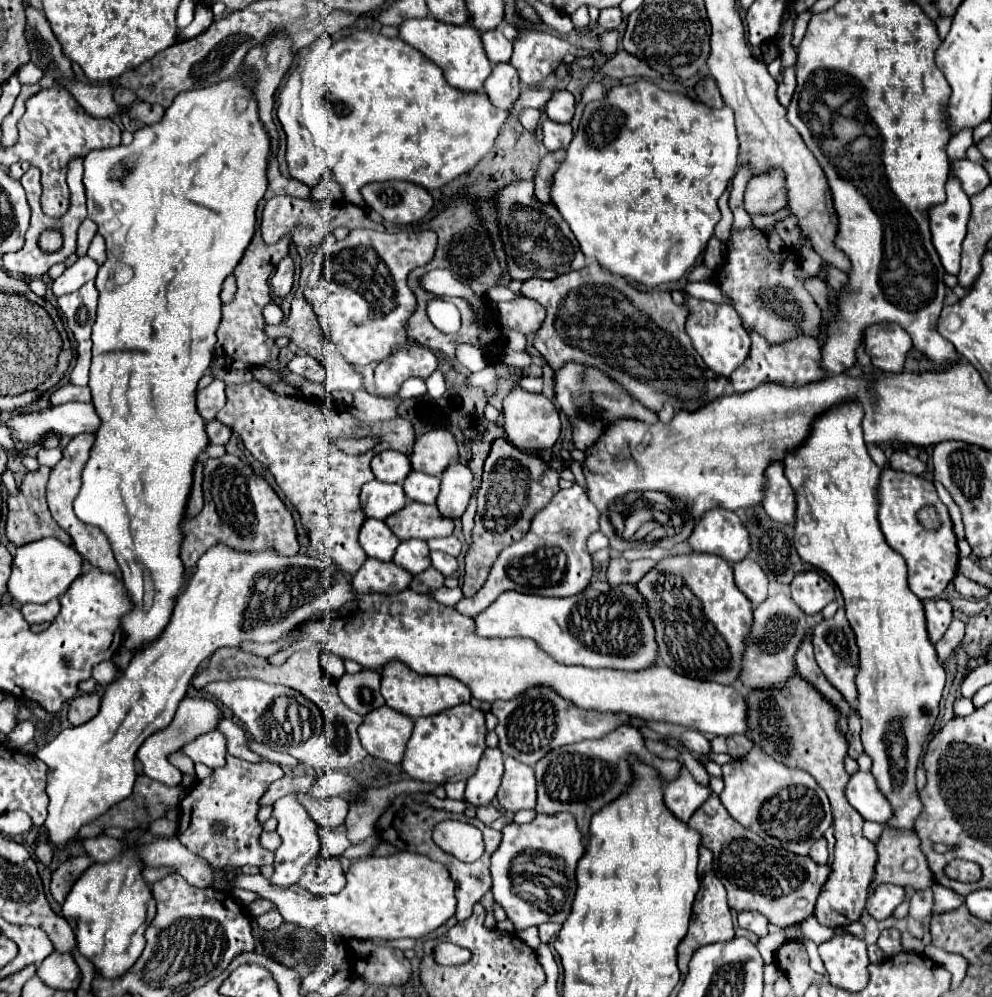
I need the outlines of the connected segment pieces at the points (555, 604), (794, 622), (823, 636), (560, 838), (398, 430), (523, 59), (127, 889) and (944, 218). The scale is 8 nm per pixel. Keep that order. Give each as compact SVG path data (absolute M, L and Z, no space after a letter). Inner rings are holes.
M606 580L592 582L586 592L574 594L570 598L542 598L536 594L504 592L500 594L490 608L474 618L476 634L488 638L506 638L506 636L524 636L540 644L544 652L554 656L564 664L580 664L590 668L616 668L616 670L642 670L650 668L656 662L658 646L652 618L646 612L646 600L638 594L636 584L618 584L612 586Z
M776 594L768 596L756 610L754 610L754 626L750 636L746 638L746 652L742 658L742 674L740 680L746 688L772 688L782 686L794 672L794 654L798 644L806 636L810 628L814 628L822 620L822 614L808 616L804 614L790 596Z
M838 608L838 612L834 614L834 618L830 620L822 620L816 628L814 628L814 636L812 636L812 644L814 644L814 652L816 652L816 662L822 668L824 676L828 678L828 682L842 692L844 700L854 706L858 700L858 690L856 690L856 674L858 674L858 646L856 646L856 636L844 616L844 610Z
M536 814L528 824L506 824L502 828L502 842L492 854L492 894L504 908L516 930L538 926L544 922L562 924L570 914L572 898L576 892L574 870L584 854L582 834L572 814ZM548 856L552 868L538 864L538 858Z
M260 382L228 384L226 398L228 402L216 418L222 424L232 426L232 430L242 436L250 454L272 472L284 496L298 510L312 546L322 556L332 558L344 572L354 574L366 560L366 554L358 544L358 530L366 520L358 494L366 482L374 480L370 460L388 448L404 448L404 452L410 454L416 438L412 424L398 416L396 420L380 422L374 428L354 428L354 420L346 408L338 406L330 396L318 400L286 398ZM360 430L370 432L368 436L376 436L378 444L356 456L346 454L336 446L338 438L356 438Z
M534 26L516 28L518 38L514 40L514 54L510 64L518 70L520 82L526 86L540 86L546 76L550 76L562 58L572 52L574 56L586 56L586 50L578 50L564 38L552 32L538 30Z
M134 850L110 862L92 864L72 886L62 914L72 926L80 954L92 960L94 968L106 978L122 976L144 950L144 930L156 914L156 904L142 878L142 864Z
M948 178L946 196L944 204L930 208L930 230L944 270L948 274L958 274L962 240L970 218L970 202L956 178Z

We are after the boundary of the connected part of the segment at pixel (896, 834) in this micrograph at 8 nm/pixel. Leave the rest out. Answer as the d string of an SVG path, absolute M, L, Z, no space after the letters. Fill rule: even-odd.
M886 826L882 836L880 836L880 842L876 844L876 850L878 850L878 864L876 864L876 882L892 882L892 884L900 884L904 886L904 880L906 878L906 886L912 886L912 888L918 888L918 890L924 890L928 886L934 884L934 876L932 872L928 870L928 864L926 864L926 858L920 850L920 840L914 832L910 830L894 830L892 826Z

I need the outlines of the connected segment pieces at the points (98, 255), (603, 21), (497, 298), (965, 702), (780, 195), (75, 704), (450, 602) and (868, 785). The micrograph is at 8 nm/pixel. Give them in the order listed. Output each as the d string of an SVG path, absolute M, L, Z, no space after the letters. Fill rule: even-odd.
M100 234L94 236L87 255L98 262L99 265L102 265L107 260L105 240Z
M604 8L600 10L600 16L598 16L598 26L602 30L614 30L618 28L622 22L622 12L620 8Z
M505 286L491 288L487 294L487 299L490 303L510 301L514 300L514 298L522 298L522 294L514 294L510 288Z
M961 697L954 702L953 709L956 716L965 717L972 714L975 707L971 699Z
M772 170L768 174L760 174L750 178L744 192L744 208L750 216L756 214L774 214L786 206L784 192L784 174L780 170Z
M80 694L70 702L68 720L72 726L86 724L92 720L100 710L100 696L98 694Z
M443 586L431 593L431 597L434 600L438 600L438 602L445 606L456 606L456 602L459 602L463 596L464 594L460 587L449 589Z
M870 772L852 774L846 788L846 796L848 796L848 802L860 812L864 820L886 826L890 818L894 818L894 810L890 802L886 802Z

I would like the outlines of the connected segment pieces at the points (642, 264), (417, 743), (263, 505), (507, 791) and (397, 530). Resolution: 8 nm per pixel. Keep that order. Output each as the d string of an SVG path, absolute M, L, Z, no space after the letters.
M638 80L634 84L628 86L614 86L606 92L606 98L598 100L598 102L590 102L584 108L582 120L580 120L580 128L574 136L574 140L568 146L568 154L566 160L560 164L556 176L554 176L554 184L552 184L552 202L554 206L560 210L560 214L564 216L564 220L570 224L584 256L594 256L600 266L604 266L606 270L632 278L636 282L642 282L646 286L658 286L662 282L672 282L678 280L694 262L696 258L704 252L710 236L714 234L714 226L720 220L720 210L718 210L718 198L724 194L724 190L728 188L730 180L736 174L736 160L738 154L738 138L736 138L736 126L734 126L734 114L728 106L724 106L722 110L710 108L702 102L696 102L684 94L678 92L666 92L662 88L658 88L652 82L646 80Z
M470 704L446 708L434 716L418 718L414 722L414 732L408 740L402 768L414 780L432 782L432 784L468 780L474 774L482 752L486 750L484 736L486 736L484 712L472 708Z
M232 454L204 460L204 508L190 522L182 524L182 534L180 558L186 566L186 580L192 576L198 558L208 550L208 546L216 546L216 542L246 552L268 548L278 550L278 554L300 552L294 518L286 504L264 478L258 478L250 466Z
M506 758L504 778L498 790L498 802L508 812L532 810L536 806L534 770L514 758Z
M408 502L402 510L390 514L384 522L400 541L413 538L428 541L432 538L450 536L454 530L454 522L438 514L436 506L420 502Z

